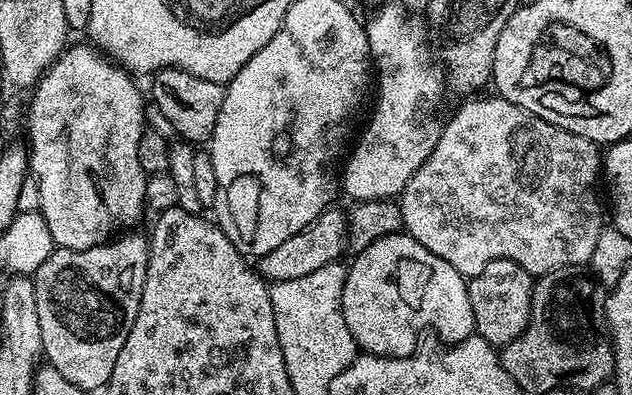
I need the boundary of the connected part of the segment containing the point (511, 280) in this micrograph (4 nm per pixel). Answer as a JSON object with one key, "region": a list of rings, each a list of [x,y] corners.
{"region":[[[506,259],[491,261],[483,268],[483,273],[472,276],[468,285],[474,332],[498,349],[515,341],[529,320],[534,282],[534,276],[529,275],[523,265],[515,265],[515,261]]]}

